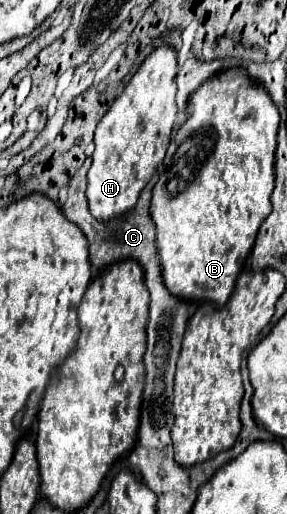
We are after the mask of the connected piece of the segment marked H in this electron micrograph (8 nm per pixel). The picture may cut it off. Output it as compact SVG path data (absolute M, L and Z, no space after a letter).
M171 45L157 47L145 57L137 73L113 101L95 129L95 153L87 175L87 201L91 215L101 221L121 217L131 211L141 189L149 183L157 165L163 161L177 117L177 51Z

